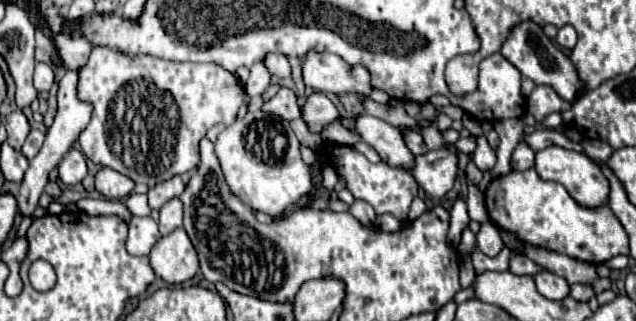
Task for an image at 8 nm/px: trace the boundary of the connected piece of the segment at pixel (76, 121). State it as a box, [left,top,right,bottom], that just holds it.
[17,72,91,216]

